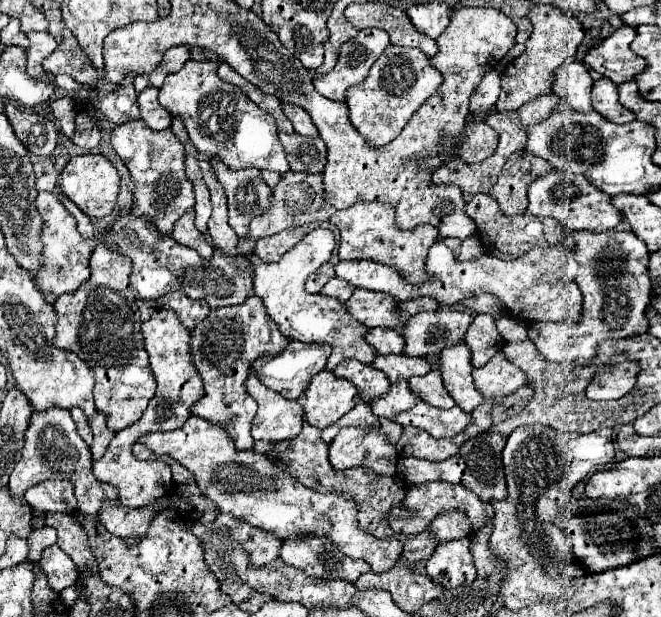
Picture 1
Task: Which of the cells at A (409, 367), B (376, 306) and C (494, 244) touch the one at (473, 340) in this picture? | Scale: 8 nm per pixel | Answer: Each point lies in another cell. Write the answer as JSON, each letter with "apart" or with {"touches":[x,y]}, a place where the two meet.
{"A":"apart","B":"apart","C":"apart"}

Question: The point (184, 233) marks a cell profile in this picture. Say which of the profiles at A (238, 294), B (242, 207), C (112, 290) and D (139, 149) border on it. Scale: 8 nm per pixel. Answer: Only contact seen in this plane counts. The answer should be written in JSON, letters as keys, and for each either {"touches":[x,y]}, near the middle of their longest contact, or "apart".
{"A":{"touches":[193,249]},"B":"apart","C":"apart","D":{"touches":[178,219]}}

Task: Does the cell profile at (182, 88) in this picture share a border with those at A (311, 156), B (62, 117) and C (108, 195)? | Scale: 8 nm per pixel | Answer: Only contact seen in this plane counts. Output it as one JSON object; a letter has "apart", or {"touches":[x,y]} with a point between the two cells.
{"A":{"touches":[284,151]},"B":"apart","C":"apart"}

